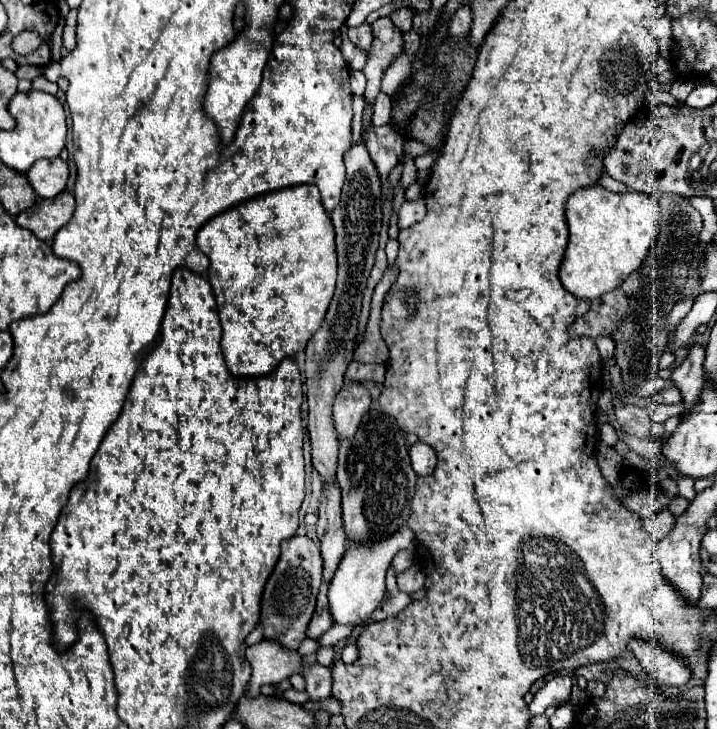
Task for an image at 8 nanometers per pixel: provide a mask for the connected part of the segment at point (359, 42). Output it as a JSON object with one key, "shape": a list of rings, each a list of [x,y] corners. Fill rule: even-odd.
{"shape":[[[362,23],[360,27],[352,27],[348,31],[348,39],[362,51],[368,51],[372,47],[374,35],[372,35],[372,27],[368,23]]]}

